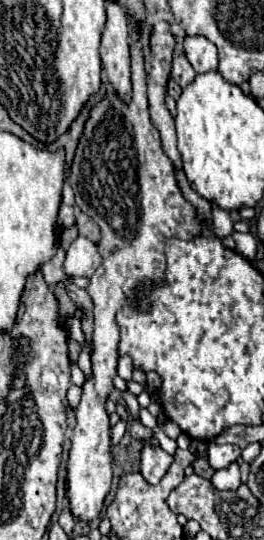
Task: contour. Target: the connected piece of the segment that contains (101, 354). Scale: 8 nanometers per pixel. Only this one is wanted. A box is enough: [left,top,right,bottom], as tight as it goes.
[67,24,203,524]

